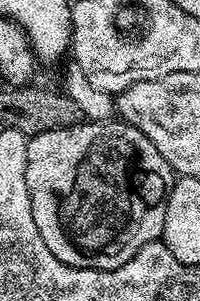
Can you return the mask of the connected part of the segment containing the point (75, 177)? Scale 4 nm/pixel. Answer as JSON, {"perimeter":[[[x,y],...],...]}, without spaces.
{"perimeter":[[[113,119],[109,122],[85,121],[66,129],[43,131],[27,140],[25,178],[31,199],[31,215],[47,251],[76,269],[114,269],[123,267],[147,243],[161,240],[167,199],[175,174],[159,155],[155,143],[134,125]]]}

